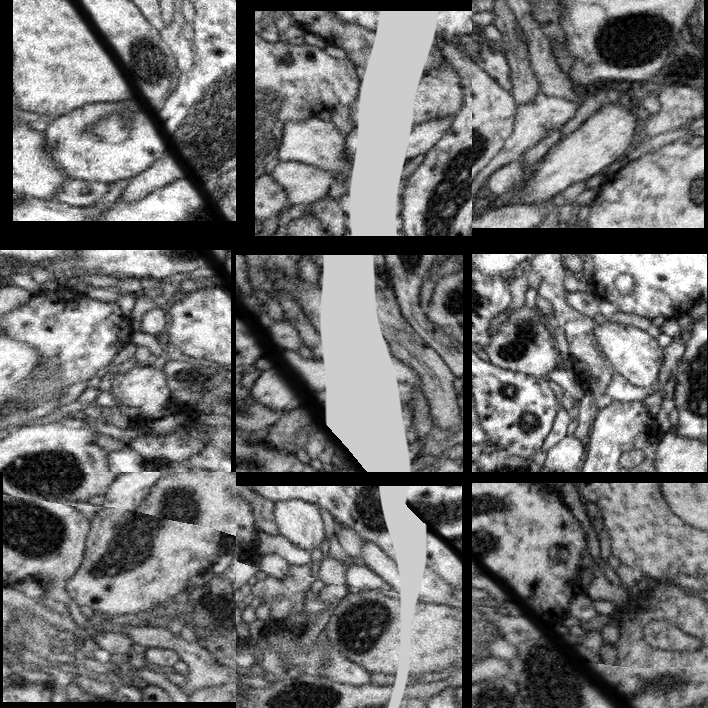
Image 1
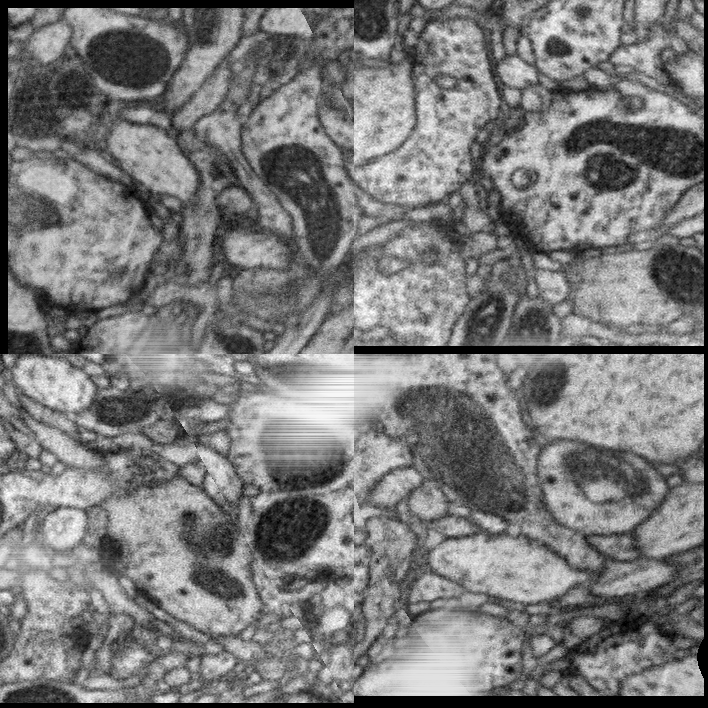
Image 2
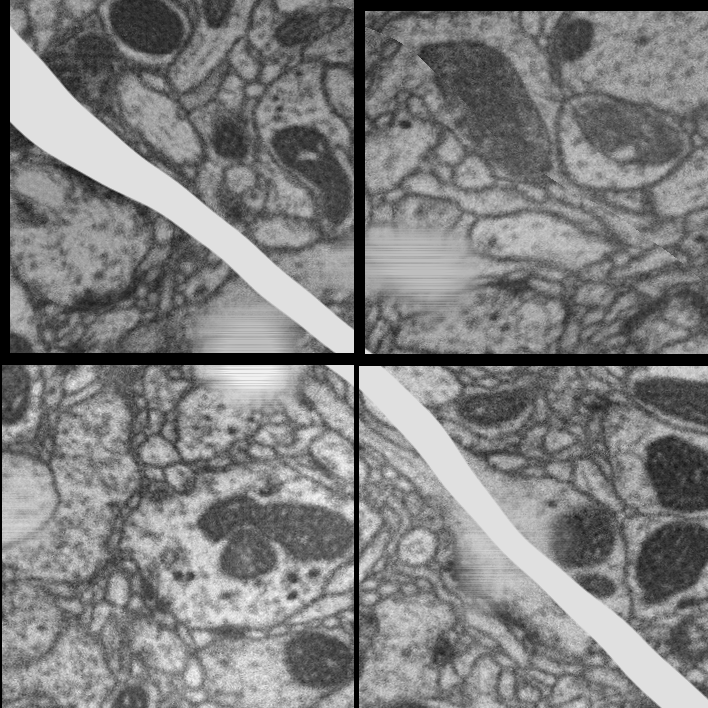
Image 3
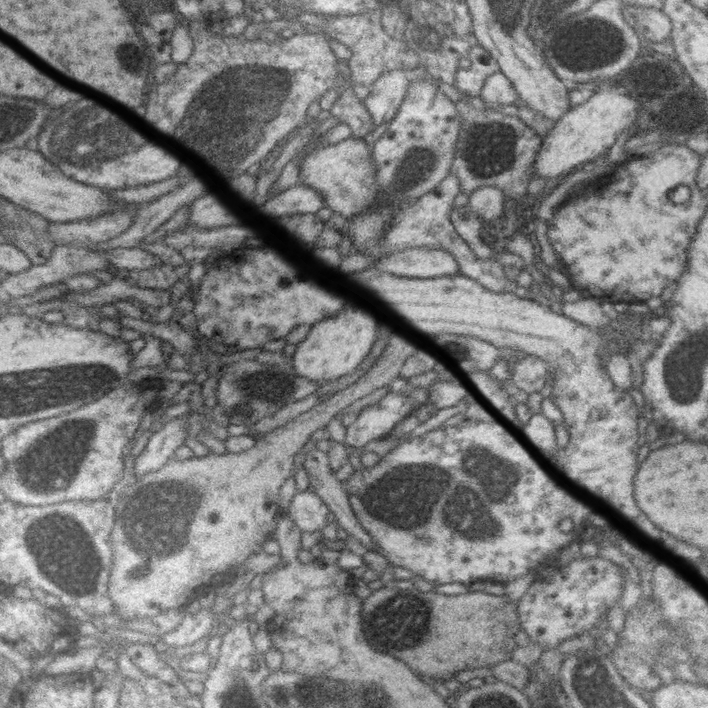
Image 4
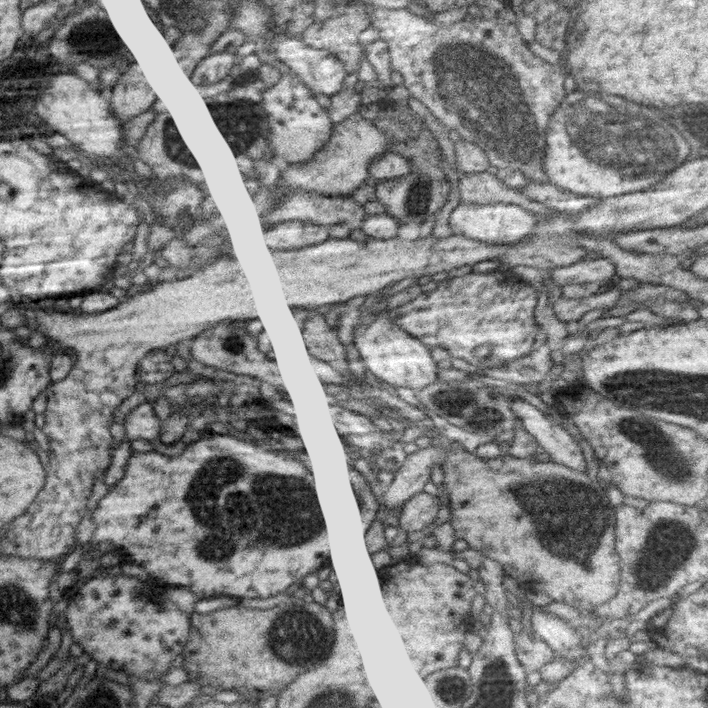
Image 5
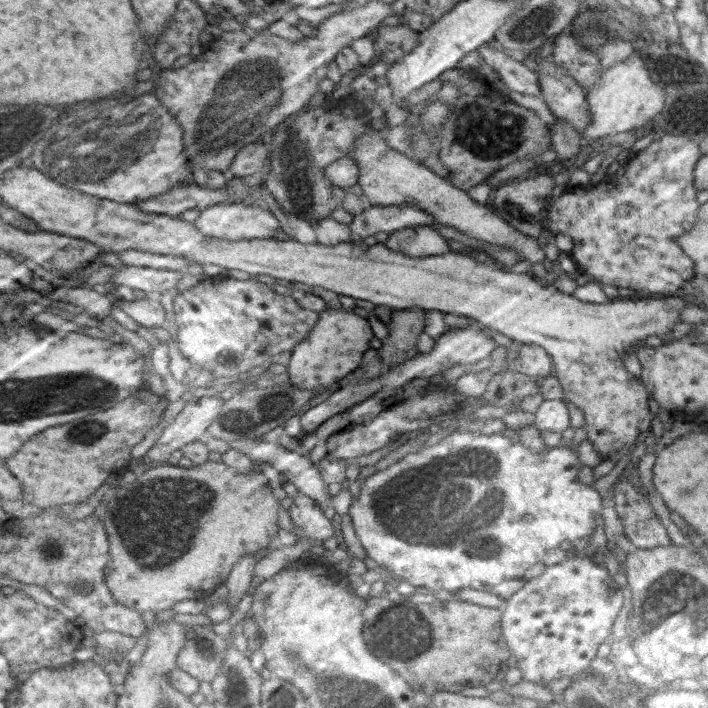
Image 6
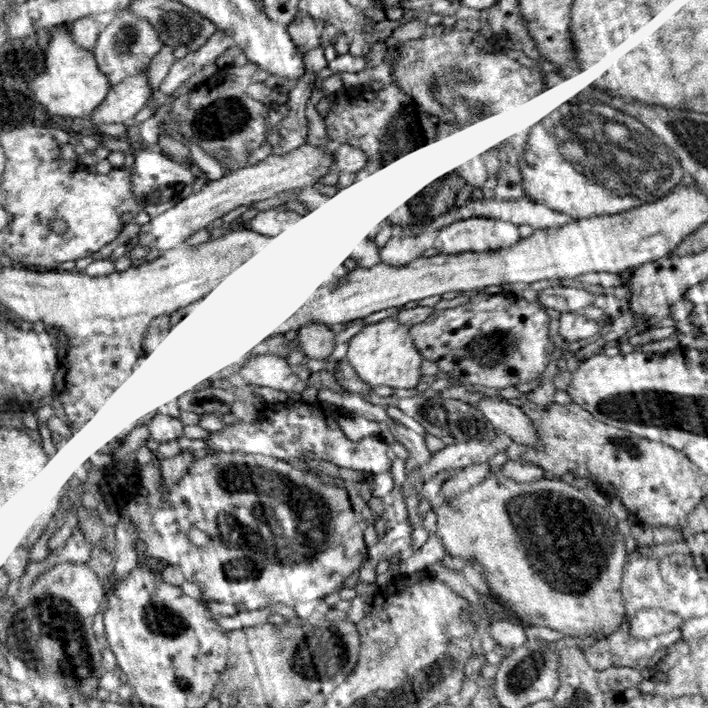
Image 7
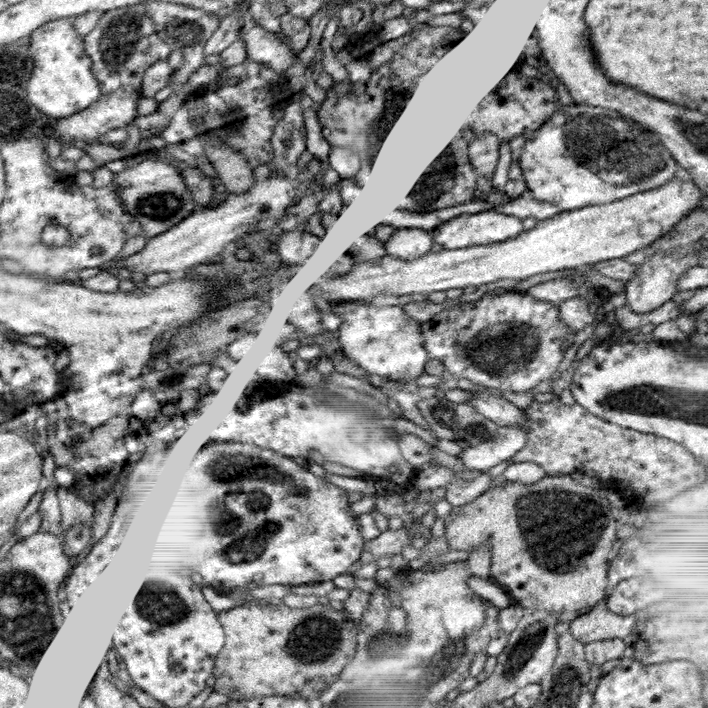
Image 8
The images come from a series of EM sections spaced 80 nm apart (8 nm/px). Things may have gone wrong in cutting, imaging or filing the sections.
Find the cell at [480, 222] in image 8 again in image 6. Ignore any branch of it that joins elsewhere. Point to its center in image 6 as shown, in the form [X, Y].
[229, 222]

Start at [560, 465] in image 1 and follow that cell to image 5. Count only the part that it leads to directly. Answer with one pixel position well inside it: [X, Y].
[142, 423]

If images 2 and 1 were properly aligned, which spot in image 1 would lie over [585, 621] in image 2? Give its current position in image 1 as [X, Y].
[108, 294]

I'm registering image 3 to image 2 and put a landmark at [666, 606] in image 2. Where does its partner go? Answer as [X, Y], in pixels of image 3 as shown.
[695, 261]

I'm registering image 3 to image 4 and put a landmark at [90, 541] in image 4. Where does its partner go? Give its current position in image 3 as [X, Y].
[647, 553]

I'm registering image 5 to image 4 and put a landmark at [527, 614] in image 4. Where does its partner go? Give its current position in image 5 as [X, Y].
[174, 634]

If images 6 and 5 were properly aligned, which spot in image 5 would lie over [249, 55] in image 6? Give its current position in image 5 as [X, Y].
[477, 47]

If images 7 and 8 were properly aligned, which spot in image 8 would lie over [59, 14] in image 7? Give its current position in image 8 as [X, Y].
[54, 15]

